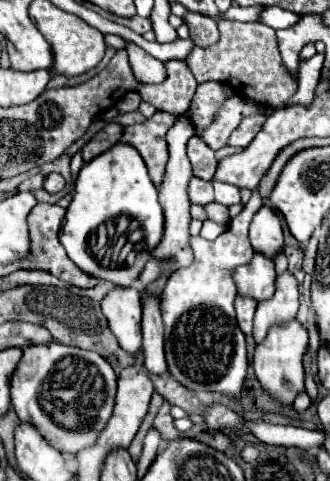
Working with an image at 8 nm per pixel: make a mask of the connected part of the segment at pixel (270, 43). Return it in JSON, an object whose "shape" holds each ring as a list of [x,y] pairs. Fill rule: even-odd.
{"shape":[[[219,22],[221,40],[207,48],[193,48],[185,60],[197,82],[219,80],[229,84],[235,92],[257,100],[259,104],[281,106],[297,92],[297,78],[293,78],[283,66],[275,30],[259,22]]]}

